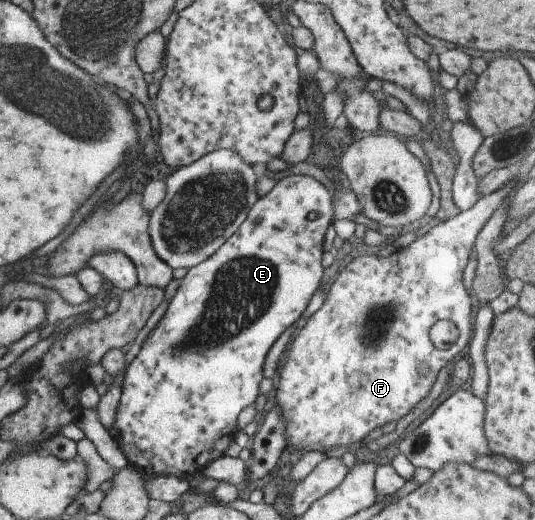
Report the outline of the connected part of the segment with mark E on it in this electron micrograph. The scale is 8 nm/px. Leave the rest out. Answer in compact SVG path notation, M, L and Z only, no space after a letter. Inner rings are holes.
M292 174L275 182L272 189L258 197L250 206L247 217L244 222L238 226L231 234L206 260L187 269L181 278L181 283L174 292L163 317L148 332L146 338L138 350L134 359L126 366L124 376L121 382L121 391L116 410L114 412L114 422L112 422L112 440L116 443L118 450L126 459L130 468L138 471L142 476L166 475L179 479L188 480L194 474L200 473L200 470L216 460L228 446L228 443L237 432L237 422L239 412L247 406L254 405L258 400L258 386L263 376L262 360L265 360L268 349L274 344L274 341L287 326L296 322L300 314L304 312L308 300L320 289L320 280L322 280L322 266L320 265L320 256L322 256L322 239L324 232L333 220L333 202L326 191L326 188L313 177L304 174ZM316 212L316 220L308 220L306 214Z

